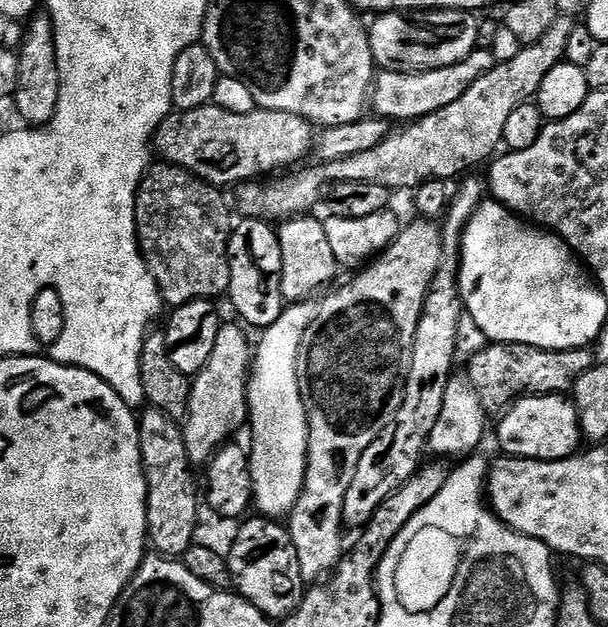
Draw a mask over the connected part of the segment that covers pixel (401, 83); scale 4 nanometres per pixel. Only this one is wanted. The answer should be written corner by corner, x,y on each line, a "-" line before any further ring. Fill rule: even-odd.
476,48
461,62
457,62
453,66
441,66
441,70
429,70
428,72
380,71
376,75
369,104
374,115
388,122
420,120
437,110
445,110
445,106
457,102
457,98
461,98
461,94
465,94
465,90
469,90
469,86
473,86
473,82
477,82
477,78
485,78
485,74
489,74
489,70
493,70
495,66
495,59
491,51

